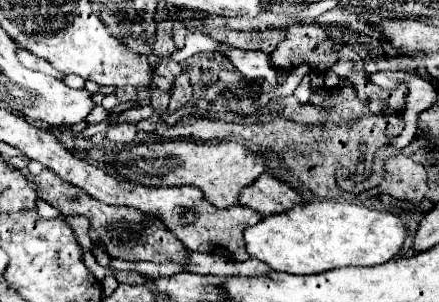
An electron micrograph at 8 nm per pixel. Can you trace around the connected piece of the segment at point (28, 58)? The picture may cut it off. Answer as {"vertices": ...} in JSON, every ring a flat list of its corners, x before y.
{"vertices":[[25,49,19,51,19,59,21,59,21,63,23,63,25,67,29,67,29,69,33,69,33,71,41,71,41,73,47,73,47,75,55,75,55,77,61,79,61,75,59,75,45,59,41,59,41,57,37,57,37,55,25,51]]}

